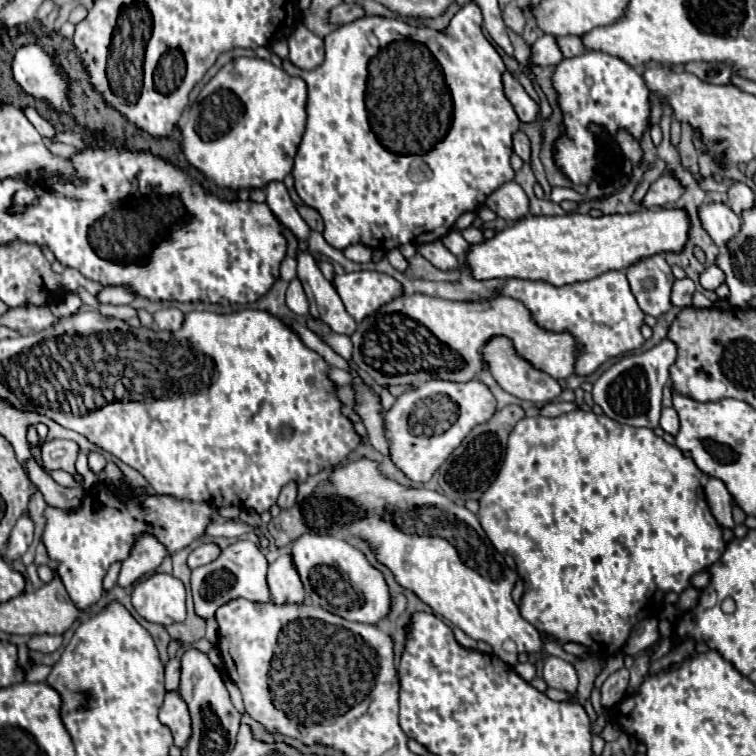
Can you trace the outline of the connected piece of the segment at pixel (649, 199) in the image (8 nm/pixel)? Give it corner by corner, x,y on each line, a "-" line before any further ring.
671,175
667,177
659,177
647,191
645,199
643,199
643,207
653,209
653,207
663,207
667,203
675,203
679,199
679,195
683,193
683,187
679,185
677,179
673,179

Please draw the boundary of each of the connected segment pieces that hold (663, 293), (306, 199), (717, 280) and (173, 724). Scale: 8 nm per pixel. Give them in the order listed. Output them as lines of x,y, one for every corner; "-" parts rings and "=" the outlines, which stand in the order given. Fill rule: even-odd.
663,255
639,259
627,267
627,279
639,307
653,317
659,317
671,309
671,285
675,281
671,267
=
463,5
463,9
451,19
445,33
439,33
429,27
413,27
399,19
363,17
353,23
341,25
325,37
323,65
305,71
295,67
289,59
285,59
283,69
289,75
301,77
307,83
309,91
307,129
301,139
293,167
295,191
305,205
319,211
325,223
323,237
335,249
345,249
353,243
361,243
371,249
391,251
403,243
421,245
437,241
453,229
455,221
465,211
479,209
489,193
493,193
499,185
515,177
509,157
513,151
511,135
519,129
519,119
509,99
503,95
501,73
505,71
505,65
495,47
481,33
481,9
477,5
-
405,37
411,37
413,41
421,41
423,45
427,45
433,57
439,61
453,99
453,121
449,115
449,133
443,141
435,143
435,147
431,147
429,133
429,141
425,141
425,137
415,141
415,153
407,151
395,155
387,151
383,145
379,145
377,137
369,127
365,109
365,83
369,59
387,43
=
711,265
711,267
707,267
703,273
701,273
701,285
707,289
707,291
715,291
721,283
723,283
723,271
719,269
719,267
715,267
715,265
=
165,693
165,703
159,713
159,721
171,729
173,743
179,749
185,749
191,739
191,719
185,701
179,693

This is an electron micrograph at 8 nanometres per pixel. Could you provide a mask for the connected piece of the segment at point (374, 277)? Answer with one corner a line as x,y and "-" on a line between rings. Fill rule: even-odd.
377,271
335,275
333,285
345,305
345,311
357,323
361,323
369,313
377,311
383,303
403,293
401,285
393,277

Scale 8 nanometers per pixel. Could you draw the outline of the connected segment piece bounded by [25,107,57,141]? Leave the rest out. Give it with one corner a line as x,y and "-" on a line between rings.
27,107
25,109
25,115
27,115
27,119
33,123
33,127
45,137
45,139
51,139
51,141
57,141
57,135
55,135
55,129
51,127
51,123
47,123
35,109
31,109
31,107

